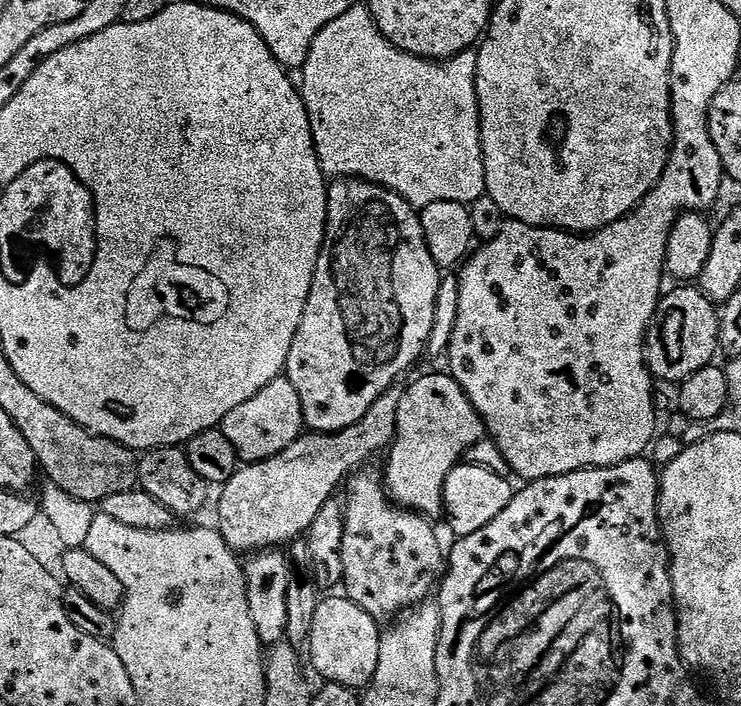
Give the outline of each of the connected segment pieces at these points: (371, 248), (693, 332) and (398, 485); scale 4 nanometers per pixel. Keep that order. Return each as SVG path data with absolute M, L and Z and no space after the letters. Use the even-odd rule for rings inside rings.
M340 178L328 184L328 221L324 231L324 245L318 258L316 277L310 286L310 294L306 302L306 310L302 314L302 322L298 326L298 334L294 334L294 342L290 346L286 375L294 382L294 390L298 390L298 398L302 398L302 414L305 425L314 432L337 432L346 426L354 426L376 399L386 389L397 383L396 379L415 362L425 355L430 330L434 326L434 310L442 279L442 270L434 262L430 250L426 246L426 238L422 234L422 222L417 209L407 203L398 193L392 192L382 185L371 184L366 180Z
M676 286L673 292L665 291L660 303L656 305L656 313L644 337L644 360L652 371L653 377L660 380L676 380L682 382L690 374L709 367L718 356L720 347L720 314L717 305L713 304L706 294L696 286Z
M450 374L444 376L420 376L407 389L401 391L398 402L398 422L396 437L386 453L388 465L382 468L382 479L385 489L393 504L419 512L429 518L439 517L444 511L444 483L446 474L454 470L456 465L467 457L470 446L485 439L484 423L474 410L470 398L458 386L458 382Z

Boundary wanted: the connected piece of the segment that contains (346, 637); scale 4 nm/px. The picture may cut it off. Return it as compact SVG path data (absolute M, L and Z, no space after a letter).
M328 594L319 601L317 609L314 613L314 622L313 626L310 627L310 634L307 643L306 656L312 659L312 668L317 672L321 677L321 681L327 682L329 684L341 684L347 688L353 690L360 690L367 686L371 680L374 678L374 672L377 669L378 665L378 656L379 656L379 640L382 633L381 625L373 618L370 614L366 614L366 610L362 610L362 606L358 606L353 602L353 600L348 599L347 595L339 594L340 596L332 596L336 594Z

